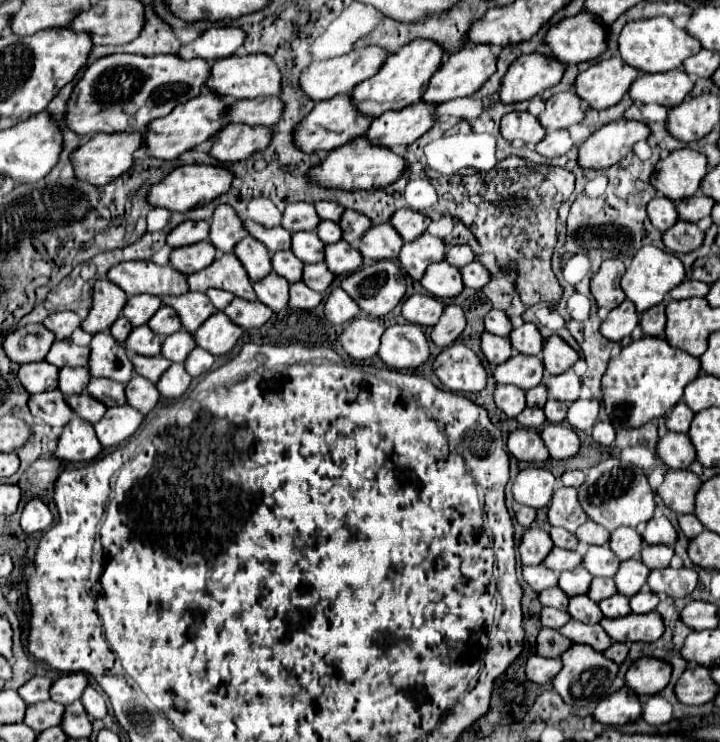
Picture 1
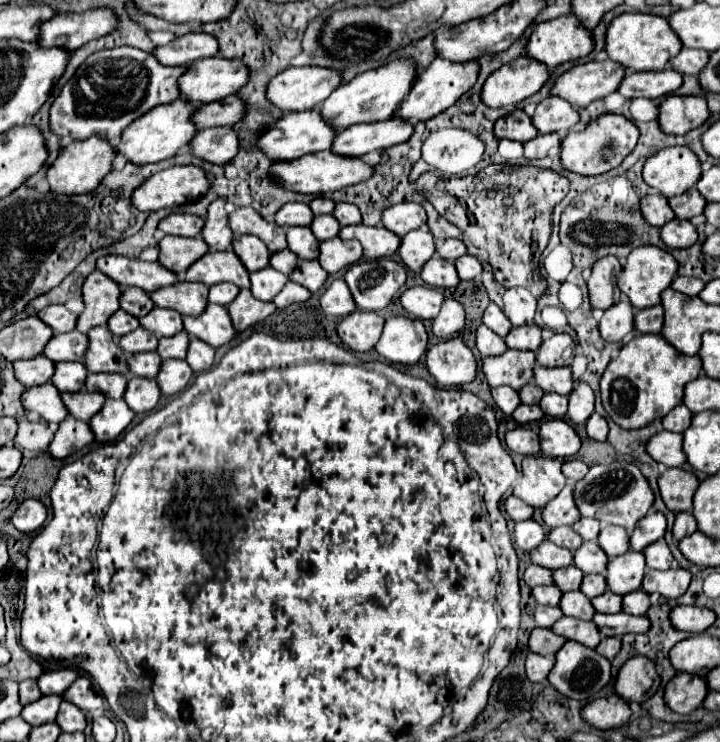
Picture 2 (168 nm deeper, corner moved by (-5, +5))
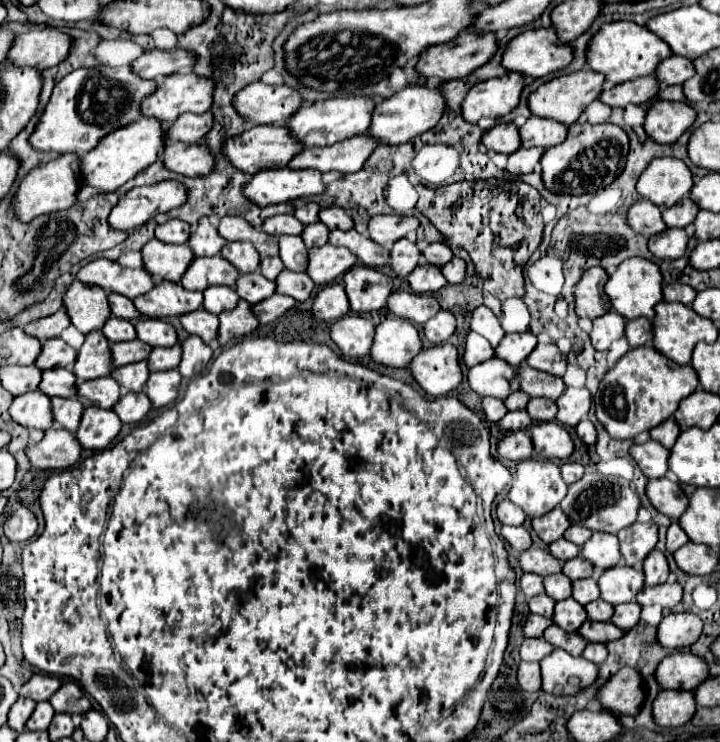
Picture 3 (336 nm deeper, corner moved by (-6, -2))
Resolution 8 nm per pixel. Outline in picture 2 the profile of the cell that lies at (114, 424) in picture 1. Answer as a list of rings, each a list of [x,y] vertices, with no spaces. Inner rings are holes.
[[[105,400],[103,408],[89,420],[89,428],[99,444],[113,442],[131,424],[135,412],[123,400]]]

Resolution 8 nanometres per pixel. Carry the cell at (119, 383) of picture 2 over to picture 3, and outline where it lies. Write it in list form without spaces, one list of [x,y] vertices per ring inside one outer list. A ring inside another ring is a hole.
[[[100,377],[92,381],[84,381],[76,389],[76,397],[84,407],[102,407],[102,409],[112,409],[114,403],[120,399],[122,387],[118,387],[118,381],[112,377]]]

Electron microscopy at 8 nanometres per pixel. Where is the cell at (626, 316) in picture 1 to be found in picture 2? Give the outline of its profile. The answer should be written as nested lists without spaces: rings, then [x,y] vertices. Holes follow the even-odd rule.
[[[621,298],[617,304],[605,310],[599,332],[601,338],[607,342],[621,342],[621,338],[633,330],[633,306],[627,298]]]

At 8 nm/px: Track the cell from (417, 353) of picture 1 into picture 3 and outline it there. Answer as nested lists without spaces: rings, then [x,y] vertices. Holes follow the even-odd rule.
[[[386,319],[376,327],[372,359],[386,367],[408,367],[410,359],[422,351],[416,327],[406,319]]]

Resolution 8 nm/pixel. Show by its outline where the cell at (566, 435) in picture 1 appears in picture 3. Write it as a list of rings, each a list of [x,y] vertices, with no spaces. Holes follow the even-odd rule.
[[[556,421],[534,423],[530,427],[530,437],[534,443],[534,451],[544,459],[568,459],[574,451],[574,441],[570,433]]]

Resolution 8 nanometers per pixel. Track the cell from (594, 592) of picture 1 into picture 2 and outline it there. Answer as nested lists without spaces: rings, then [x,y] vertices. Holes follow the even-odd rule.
[[[585,574],[579,590],[587,598],[595,598],[595,596],[599,596],[599,594],[603,594],[607,590],[607,584],[605,584],[605,578],[601,574]]]

